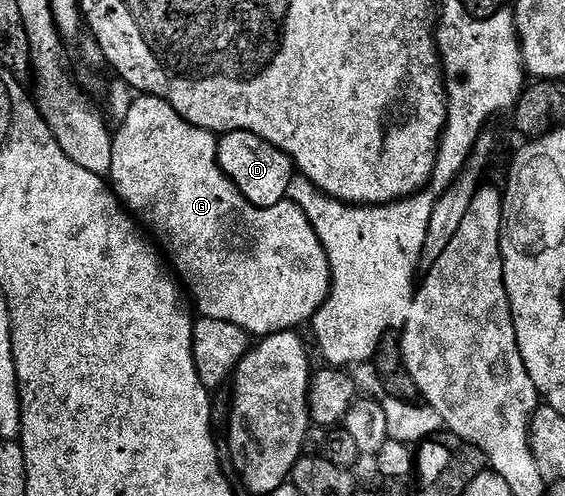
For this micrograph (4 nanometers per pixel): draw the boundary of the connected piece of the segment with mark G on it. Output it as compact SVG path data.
M138 95L133 100L133 105L127 113L126 120L119 124L111 140L113 153L109 156L109 172L107 171L111 187L116 192L117 198L122 205L156 237L159 244L159 239L161 239L162 245L160 244L160 247L163 249L164 255L171 261L172 267L175 269L176 275L183 281L188 295L190 297L193 295L197 299L198 309L196 308L196 311L198 313L201 311L200 315L204 319L231 322L242 328L244 332L249 333L250 337L253 338L264 338L273 332L288 332L300 329L300 324L308 325L312 321L313 315L323 307L325 299L329 297L329 285L333 283L333 275L329 269L327 254L323 250L323 246L319 242L307 214L303 212L299 205L292 204L286 198L270 208L260 208L251 202L247 202L247 198L243 198L243 194L226 178L221 167L217 165L217 141L218 137L214 133L205 132L203 129L188 123L165 100L159 99L158 96Z

